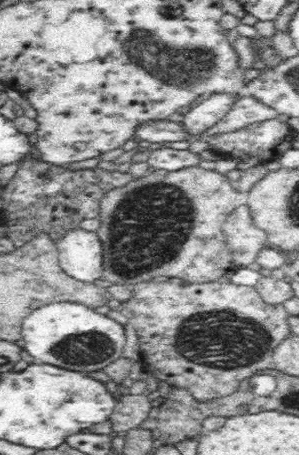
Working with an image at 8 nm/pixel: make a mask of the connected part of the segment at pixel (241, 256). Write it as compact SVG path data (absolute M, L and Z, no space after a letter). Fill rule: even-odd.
M240 205L222 224L223 245L237 268L255 265L259 251L270 247L266 233L254 226L249 208Z

